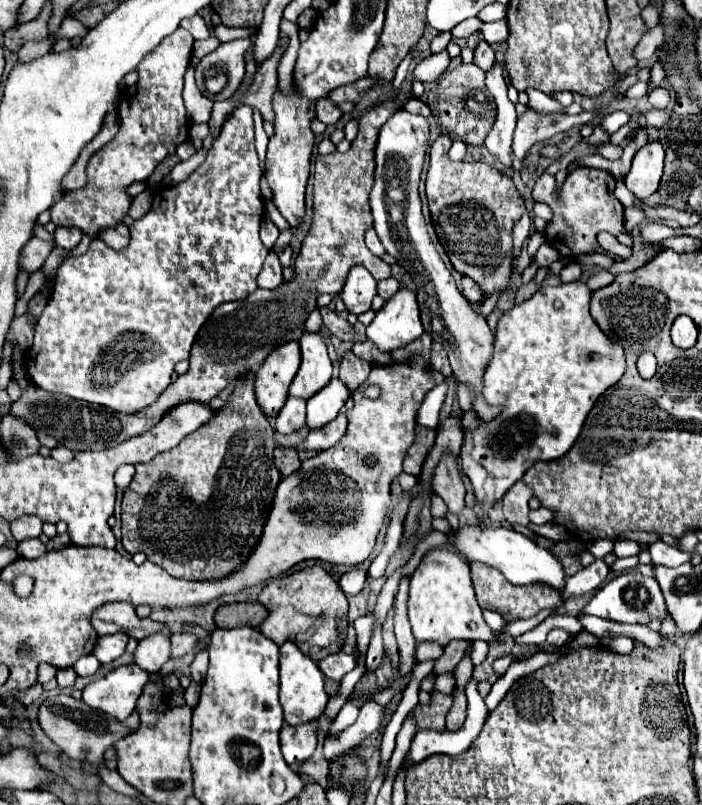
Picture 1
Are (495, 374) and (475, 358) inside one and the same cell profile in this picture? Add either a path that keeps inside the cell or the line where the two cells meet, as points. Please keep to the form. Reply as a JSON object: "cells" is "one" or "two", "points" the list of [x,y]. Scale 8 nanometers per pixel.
{"cells":"two","points":[[472,409],[483,421],[493,420],[501,412],[499,407],[490,406],[483,399],[481,393],[483,375],[493,354],[494,336]]}

